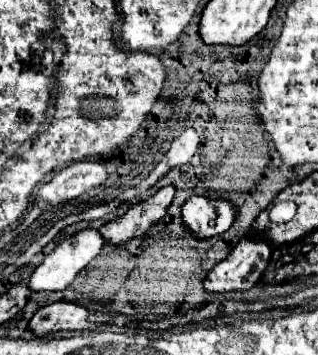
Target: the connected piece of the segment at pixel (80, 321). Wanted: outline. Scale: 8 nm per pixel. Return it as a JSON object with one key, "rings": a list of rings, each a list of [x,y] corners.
{"rings":[[[60,301],[40,307],[28,327],[36,337],[48,337],[58,331],[84,331],[92,327],[92,311],[82,305]]]}

